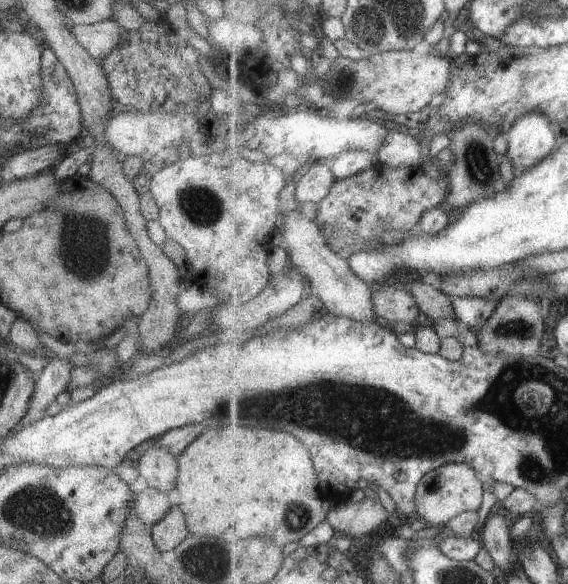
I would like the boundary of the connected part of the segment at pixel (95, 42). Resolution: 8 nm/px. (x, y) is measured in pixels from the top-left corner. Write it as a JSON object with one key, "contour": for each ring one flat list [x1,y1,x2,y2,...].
{"contour":[[102,20,90,25,73,25,70,32,95,60,100,60,123,40,125,29,115,21]]}

